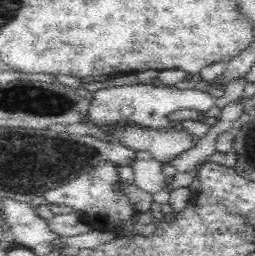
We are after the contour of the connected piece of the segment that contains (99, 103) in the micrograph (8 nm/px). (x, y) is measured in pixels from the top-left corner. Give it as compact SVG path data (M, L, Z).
M153 84L111 85L93 92L93 98L87 105L90 119L97 124L120 124L122 120L137 122L139 125L165 126L167 115L179 109L196 109L204 112L215 104L211 94L199 89L178 89L170 86Z

